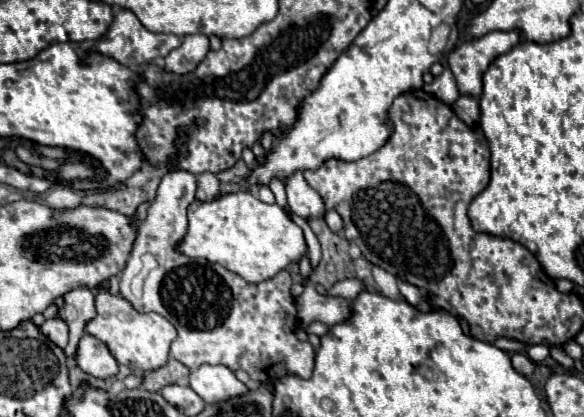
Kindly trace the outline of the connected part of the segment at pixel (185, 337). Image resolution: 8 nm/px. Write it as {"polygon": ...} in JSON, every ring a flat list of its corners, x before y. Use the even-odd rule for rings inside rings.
{"polygon":[[168,168,146,220,138,226,138,236,128,258,128,262,132,262,150,252,160,266,144,280,140,296,132,296,130,274,122,274,122,296,140,312,154,310,162,314,176,328,178,340,172,342,170,356,190,370,200,364,224,364,232,370,244,370,254,382,270,382,288,372,308,378,312,374,314,348,310,342,298,342,294,334,296,306,294,296,290,294,292,278,288,270,278,272,270,280,248,284,220,264,174,252,174,246,182,240,188,228,186,208,194,196,194,174]]}

